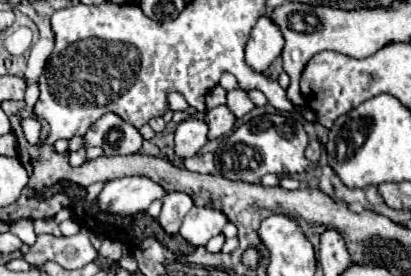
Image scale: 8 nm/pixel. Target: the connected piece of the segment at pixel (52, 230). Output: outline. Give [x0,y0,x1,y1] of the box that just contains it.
[33,218,62,237]

